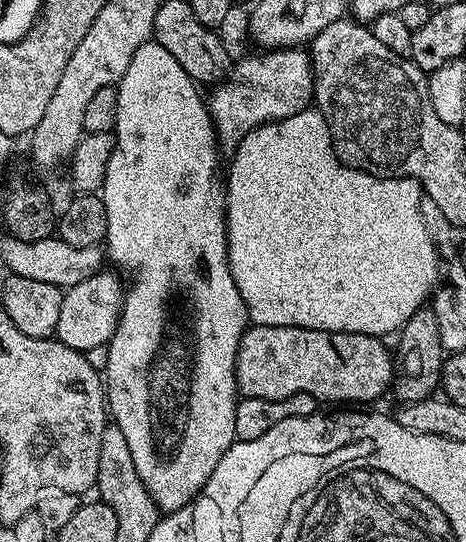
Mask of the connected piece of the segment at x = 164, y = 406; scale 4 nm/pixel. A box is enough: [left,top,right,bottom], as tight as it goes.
[101,42,249,514]

